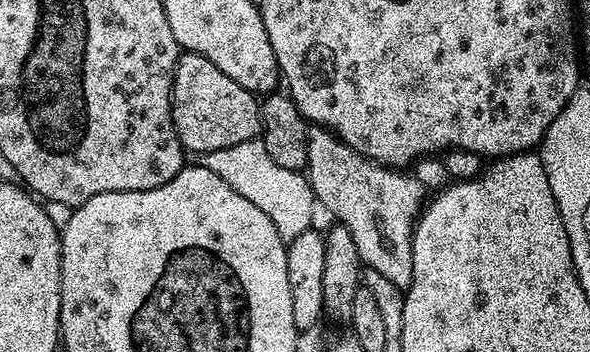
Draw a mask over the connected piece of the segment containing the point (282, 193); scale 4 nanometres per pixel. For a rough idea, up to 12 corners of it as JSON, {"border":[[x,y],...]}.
{"border":[[263,140],[234,144],[231,183],[280,238],[313,229],[318,203],[301,171]]}

